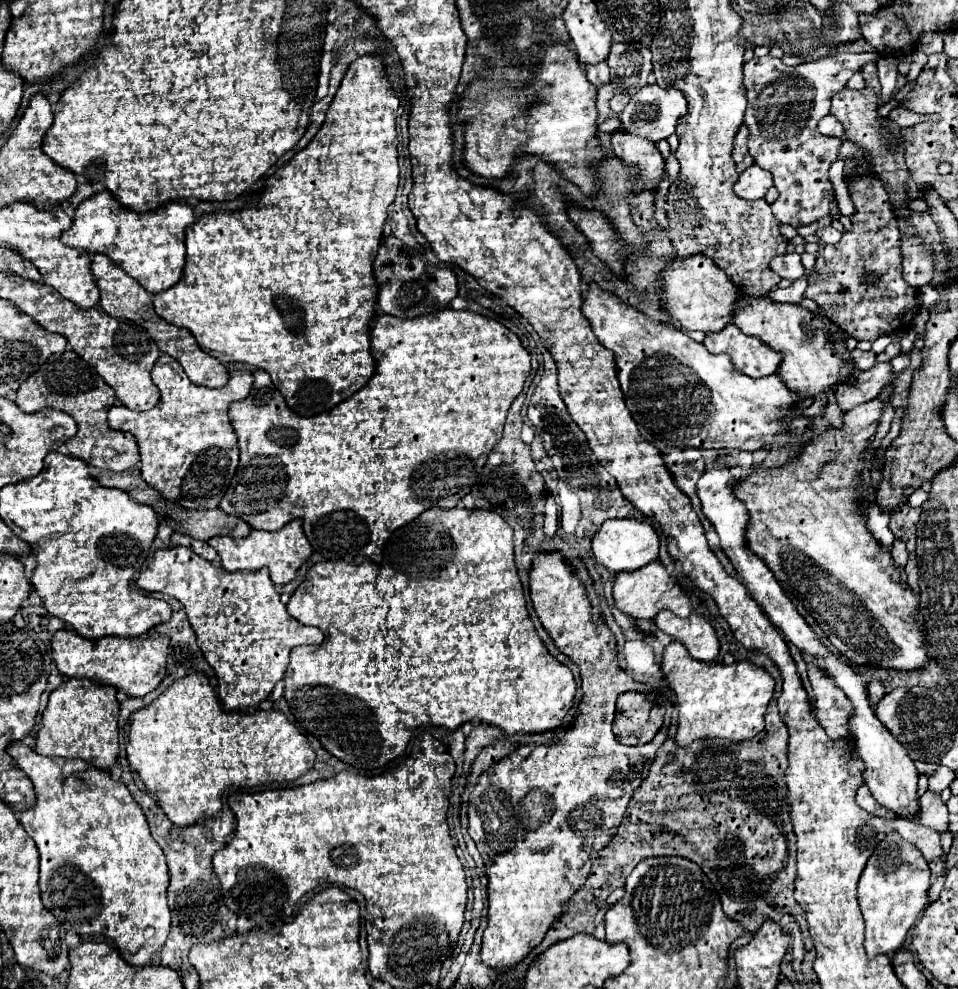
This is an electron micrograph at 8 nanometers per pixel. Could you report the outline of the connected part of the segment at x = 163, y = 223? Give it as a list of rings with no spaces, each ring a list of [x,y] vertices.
[[[98,192],[98,194],[86,198],[84,202],[80,202],[76,206],[72,226],[68,228],[68,232],[62,232],[60,240],[64,244],[70,244],[72,248],[82,248],[82,250],[86,250],[90,254],[96,254],[96,252],[102,254],[104,252],[114,264],[118,264],[128,276],[132,276],[150,294],[158,294],[162,290],[168,290],[182,276],[182,268],[184,268],[184,262],[186,262],[184,230],[186,230],[186,226],[192,226],[194,220],[196,218],[194,218],[192,208],[182,204],[182,202],[168,202],[164,206],[160,206],[158,210],[138,214],[138,212],[122,208],[120,202],[116,198],[112,198],[110,192]]]

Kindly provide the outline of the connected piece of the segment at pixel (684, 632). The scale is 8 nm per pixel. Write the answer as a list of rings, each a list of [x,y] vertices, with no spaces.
[[[662,610],[658,612],[654,622],[662,632],[670,634],[678,642],[684,642],[692,658],[712,662],[718,656],[720,650],[718,636],[704,616],[692,614],[690,618],[678,618],[670,610]]]

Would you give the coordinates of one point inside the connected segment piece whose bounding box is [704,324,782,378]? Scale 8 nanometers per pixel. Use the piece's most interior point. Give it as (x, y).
(754, 358)

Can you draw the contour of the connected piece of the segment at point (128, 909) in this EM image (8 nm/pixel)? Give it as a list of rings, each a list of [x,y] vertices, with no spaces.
[[[12,742],[8,746],[8,754],[16,760],[16,764],[24,770],[24,774],[32,780],[34,784],[34,792],[36,792],[36,804],[28,810],[24,810],[20,814],[20,822],[24,826],[24,830],[32,836],[32,840],[36,842],[36,848],[40,852],[40,892],[42,892],[42,902],[44,906],[68,928],[78,932],[84,938],[100,938],[106,942],[116,944],[116,948],[120,950],[122,958],[132,964],[132,966],[146,966],[150,964],[150,956],[154,952],[160,952],[160,948],[166,942],[166,936],[170,932],[170,910],[166,904],[166,890],[168,890],[168,868],[166,868],[166,858],[162,854],[162,848],[156,844],[156,840],[150,836],[148,830],[148,822],[142,814],[142,808],[134,802],[132,794],[128,792],[128,788],[122,782],[114,782],[110,778],[108,770],[98,770],[92,768],[88,762],[84,760],[76,760],[76,758],[46,758],[36,754],[32,748],[28,748],[24,742]]]

